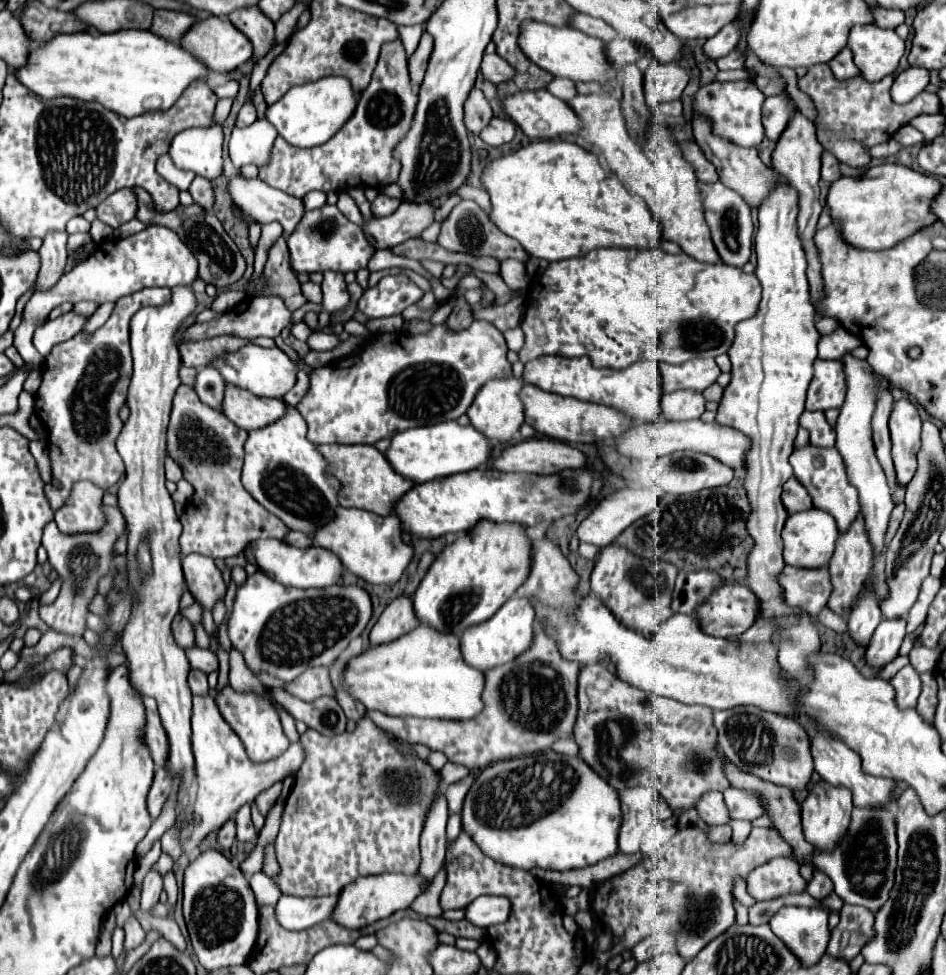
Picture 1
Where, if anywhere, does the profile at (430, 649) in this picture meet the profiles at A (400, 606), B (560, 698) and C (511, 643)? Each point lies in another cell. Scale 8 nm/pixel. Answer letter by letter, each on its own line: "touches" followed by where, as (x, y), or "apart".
A: touches (396, 638)
B: touches (438, 718)
C: touches (463, 657)

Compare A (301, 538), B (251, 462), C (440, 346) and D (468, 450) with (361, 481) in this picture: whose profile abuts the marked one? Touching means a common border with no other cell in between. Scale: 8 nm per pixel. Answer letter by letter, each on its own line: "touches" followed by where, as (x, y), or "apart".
A: apart
B: touches (328, 473)
C: touches (345, 444)
D: touches (395, 470)

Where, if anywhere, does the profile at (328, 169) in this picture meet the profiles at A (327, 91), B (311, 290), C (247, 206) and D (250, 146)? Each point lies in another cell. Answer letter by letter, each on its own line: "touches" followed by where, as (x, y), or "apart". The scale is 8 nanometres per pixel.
A: touches (324, 142)
B: apart
C: touches (279, 189)
D: touches (270, 154)

